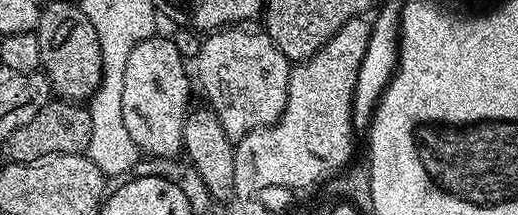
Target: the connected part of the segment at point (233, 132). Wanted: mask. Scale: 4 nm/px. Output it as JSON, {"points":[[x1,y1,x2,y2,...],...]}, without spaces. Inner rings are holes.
{"points":[[228,27,208,32,200,40,199,53,193,58,193,73,197,78,198,88,199,85,203,88,203,93,207,96,206,104,217,115,217,119,221,119,221,127,225,127,225,135,233,143,253,131,268,128,279,120,279,116,285,111,289,75,293,68,292,62,271,42,266,32,250,33,247,29,250,28]]}

